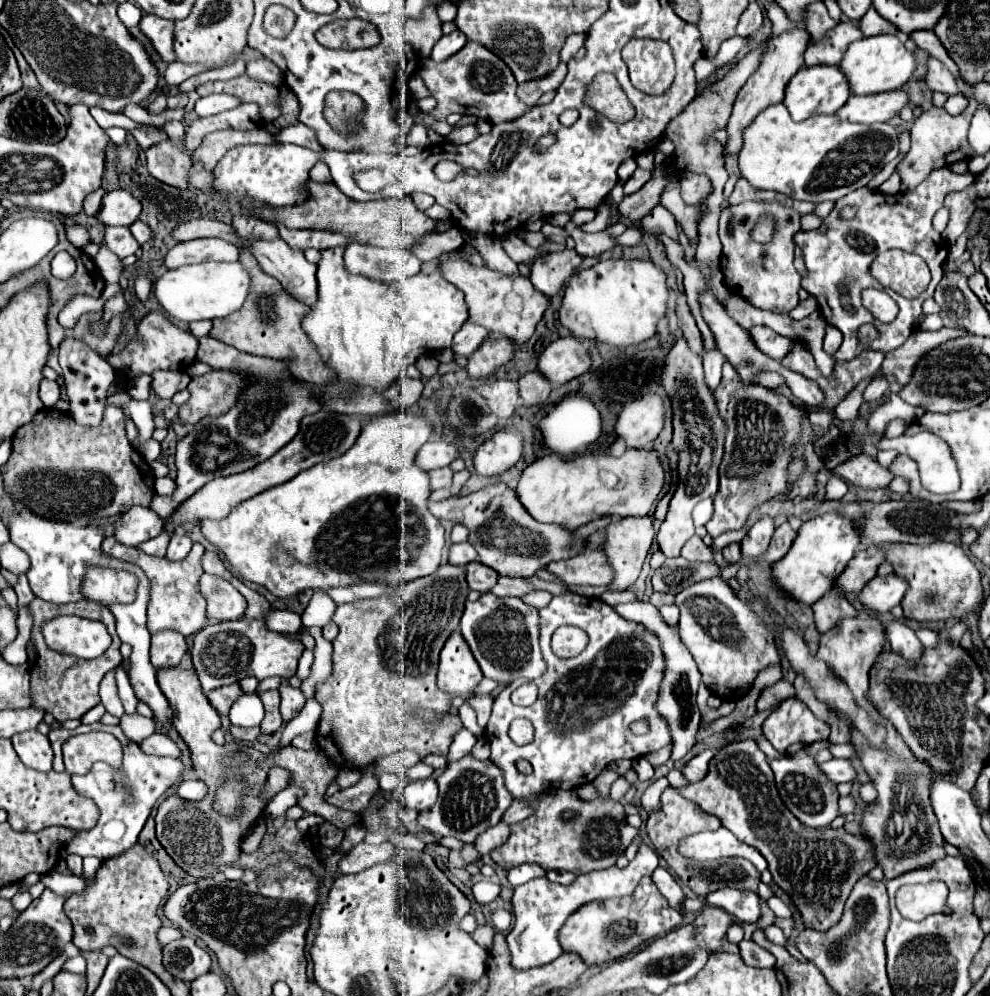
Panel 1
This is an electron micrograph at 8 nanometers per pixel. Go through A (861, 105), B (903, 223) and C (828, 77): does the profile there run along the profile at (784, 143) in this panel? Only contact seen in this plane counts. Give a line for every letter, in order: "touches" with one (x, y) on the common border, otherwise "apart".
A: touches (858, 122)
B: touches (850, 192)
C: touches (806, 118)

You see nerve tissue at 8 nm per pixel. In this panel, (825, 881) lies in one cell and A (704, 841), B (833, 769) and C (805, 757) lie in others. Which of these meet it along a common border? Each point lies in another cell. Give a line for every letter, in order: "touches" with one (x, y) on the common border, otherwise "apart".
A: touches (747, 843)
B: apart
C: touches (787, 807)

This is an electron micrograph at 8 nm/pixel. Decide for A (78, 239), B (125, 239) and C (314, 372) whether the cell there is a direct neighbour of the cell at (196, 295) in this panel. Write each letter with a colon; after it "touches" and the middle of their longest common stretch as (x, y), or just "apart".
A: apart
B: apart
C: touches (248, 292)

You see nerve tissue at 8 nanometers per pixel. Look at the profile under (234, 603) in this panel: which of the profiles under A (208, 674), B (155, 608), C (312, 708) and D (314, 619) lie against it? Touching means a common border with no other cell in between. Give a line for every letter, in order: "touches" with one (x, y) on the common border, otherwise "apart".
A: touches (237, 590)
B: touches (204, 598)
C: apart
D: apart

